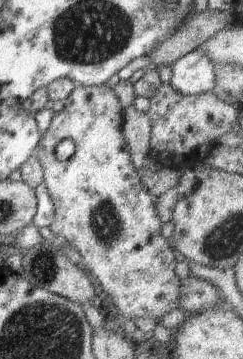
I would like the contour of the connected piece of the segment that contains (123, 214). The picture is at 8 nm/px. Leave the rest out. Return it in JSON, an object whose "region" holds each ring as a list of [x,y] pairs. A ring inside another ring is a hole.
{"region":[[[100,84],[100,86],[77,85],[76,88],[72,90],[72,94],[64,101],[64,108],[61,111],[56,112],[52,118],[44,138],[40,141],[33,156],[38,159],[40,166],[42,166],[43,182],[54,203],[55,220],[53,224],[48,227],[48,230],[56,234],[58,238],[66,240],[66,242],[70,244],[70,247],[74,248],[74,250],[80,254],[80,258],[82,258],[82,268],[85,271],[90,272],[90,274],[100,282],[100,286],[102,286],[103,290],[110,295],[110,298],[112,298],[113,304],[118,310],[116,319],[124,317],[126,319],[150,318],[150,320],[156,320],[158,322],[164,314],[168,314],[168,312],[174,310],[174,308],[178,308],[178,300],[180,300],[180,294],[182,294],[182,292],[180,292],[181,278],[174,272],[177,263],[176,250],[169,240],[164,238],[160,233],[163,222],[158,218],[158,214],[156,214],[157,196],[152,196],[152,194],[148,192],[148,189],[144,188],[140,174],[134,170],[130,149],[123,136],[123,106],[120,104],[118,98],[116,98],[113,89],[107,84]],[[66,139],[69,139],[74,143],[76,151],[68,160],[60,161],[54,156],[54,148],[56,148],[62,140]]]}

